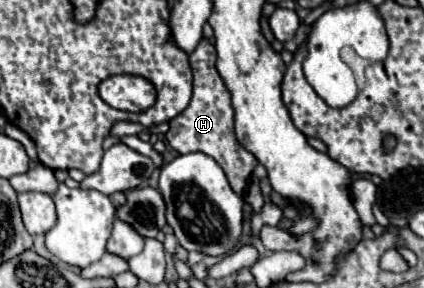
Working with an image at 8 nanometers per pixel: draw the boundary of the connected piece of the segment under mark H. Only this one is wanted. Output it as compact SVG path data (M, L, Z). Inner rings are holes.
M201 39L197 49L193 51L193 55L189 55L189 65L193 71L193 97L191 97L187 109L169 121L169 131L165 133L165 137L167 137L169 145L173 149L177 149L179 153L201 151L201 153L207 153L209 157L213 157L225 171L225 175L231 183L231 189L237 195L243 195L247 181L259 161L247 149L243 149L235 137L231 95L225 89L225 83L215 69L215 59L217 59L215 47L207 39Z

